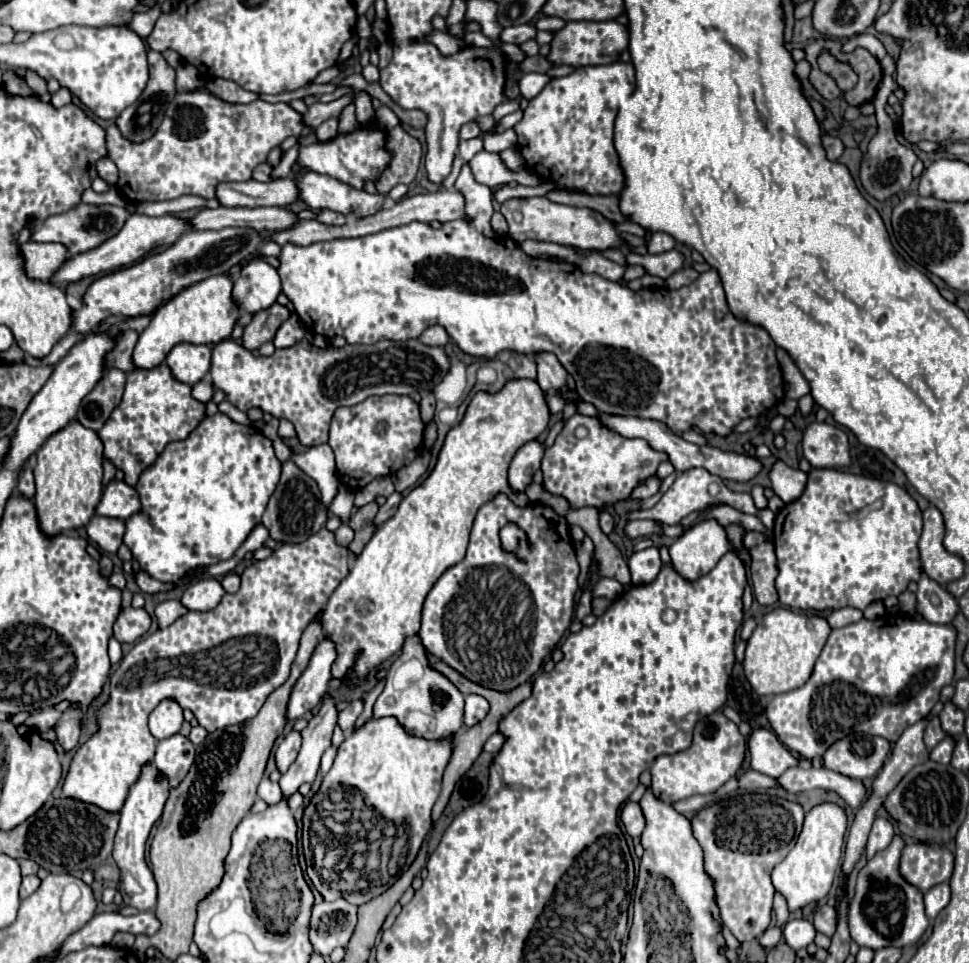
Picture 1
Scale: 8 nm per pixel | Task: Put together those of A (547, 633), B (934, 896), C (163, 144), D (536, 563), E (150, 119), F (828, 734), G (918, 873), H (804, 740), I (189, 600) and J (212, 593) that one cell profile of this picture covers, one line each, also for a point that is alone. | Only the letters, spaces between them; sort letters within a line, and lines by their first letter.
A D
B
C
E
F H
G
I J

